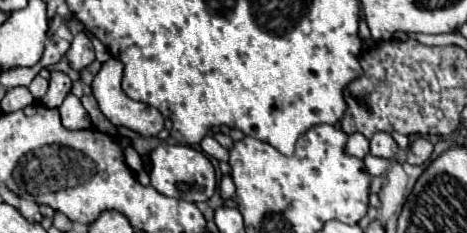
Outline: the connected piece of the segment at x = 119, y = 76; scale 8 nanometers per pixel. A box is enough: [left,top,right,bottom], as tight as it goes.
[93,58,163,136]

